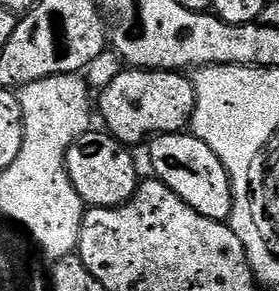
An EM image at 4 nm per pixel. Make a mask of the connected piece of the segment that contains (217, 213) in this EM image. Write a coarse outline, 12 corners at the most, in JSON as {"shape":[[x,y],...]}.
{"shape":[[191,133],[155,136],[151,174],[190,209],[231,220],[232,182]]}

